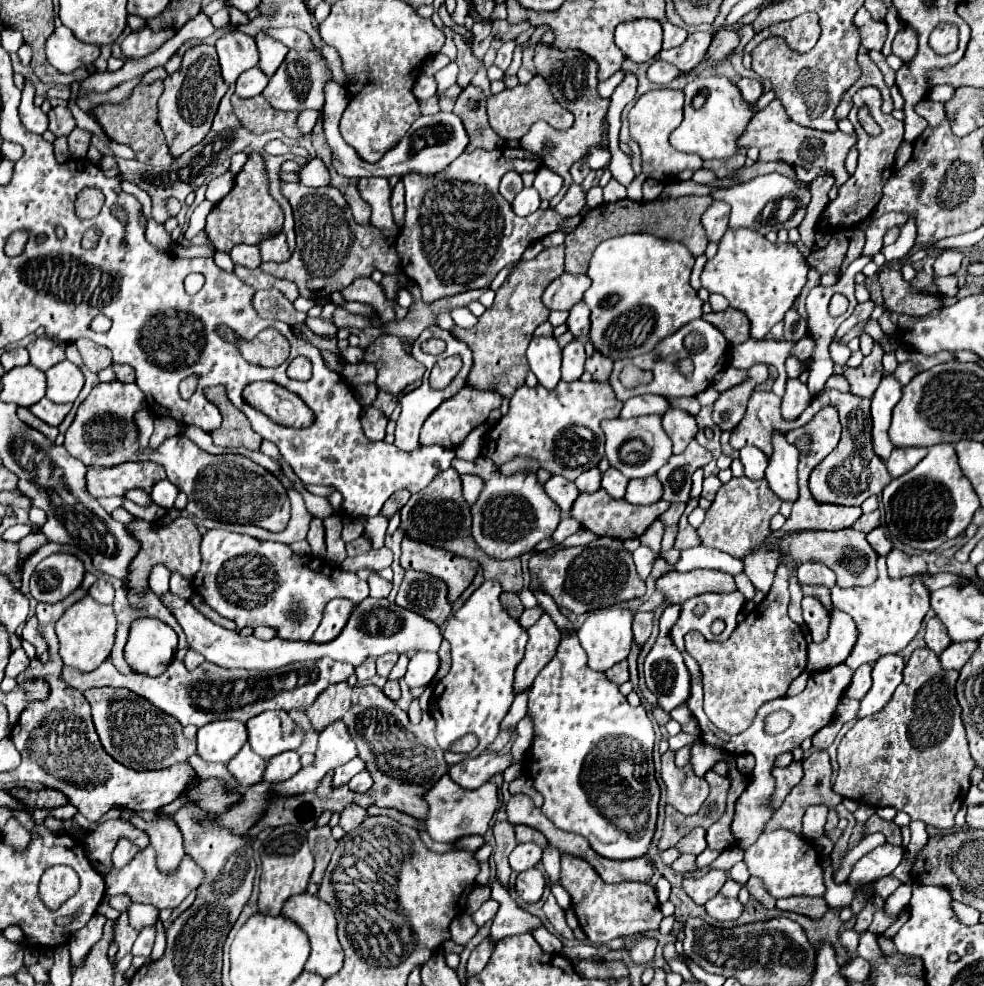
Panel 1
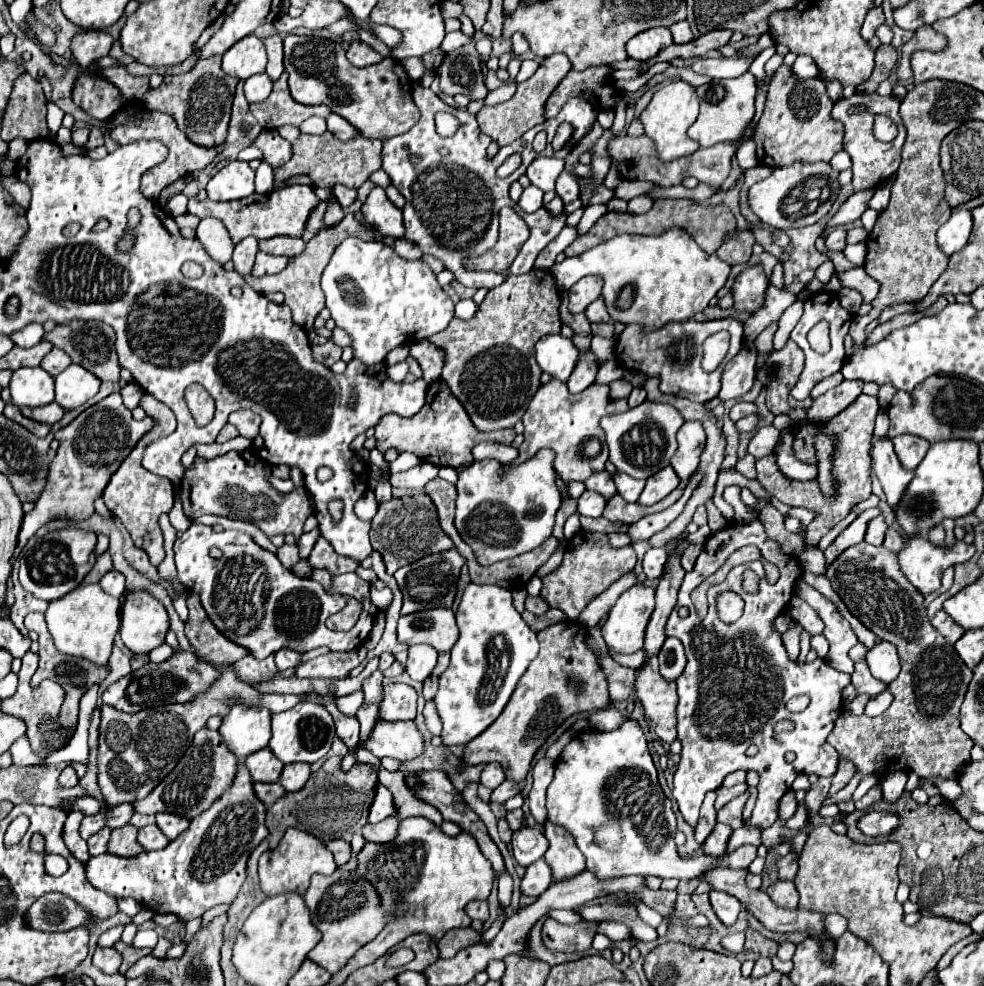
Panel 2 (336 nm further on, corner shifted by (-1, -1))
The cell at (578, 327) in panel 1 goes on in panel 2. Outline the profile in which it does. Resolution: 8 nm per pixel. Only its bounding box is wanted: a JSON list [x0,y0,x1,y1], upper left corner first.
[586,297,610,323]

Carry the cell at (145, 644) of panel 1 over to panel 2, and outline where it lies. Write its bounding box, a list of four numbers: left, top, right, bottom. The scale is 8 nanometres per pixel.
[122,591,168,655]

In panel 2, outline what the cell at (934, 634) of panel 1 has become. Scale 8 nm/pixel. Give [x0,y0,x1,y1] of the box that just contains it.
[932,611,964,643]

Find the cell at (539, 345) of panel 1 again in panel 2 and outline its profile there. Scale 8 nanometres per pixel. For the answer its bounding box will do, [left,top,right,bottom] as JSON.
[536,335,580,381]

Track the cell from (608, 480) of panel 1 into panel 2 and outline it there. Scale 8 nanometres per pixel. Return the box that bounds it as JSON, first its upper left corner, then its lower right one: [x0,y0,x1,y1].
[614,473,644,503]

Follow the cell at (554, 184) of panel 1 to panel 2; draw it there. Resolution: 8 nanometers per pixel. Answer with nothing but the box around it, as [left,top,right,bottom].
[526,157,564,191]

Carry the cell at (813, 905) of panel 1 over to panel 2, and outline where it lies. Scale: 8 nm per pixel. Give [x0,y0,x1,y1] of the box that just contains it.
[766,879,798,909]

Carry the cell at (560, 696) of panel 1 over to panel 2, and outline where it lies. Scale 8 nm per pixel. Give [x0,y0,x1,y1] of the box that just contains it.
[546,719,718,881]

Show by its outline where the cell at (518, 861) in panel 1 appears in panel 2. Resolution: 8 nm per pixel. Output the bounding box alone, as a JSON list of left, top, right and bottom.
[512,827,548,867]

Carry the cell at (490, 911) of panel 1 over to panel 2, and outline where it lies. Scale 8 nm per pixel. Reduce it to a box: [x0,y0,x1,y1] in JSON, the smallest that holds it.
[466,901,488,921]

